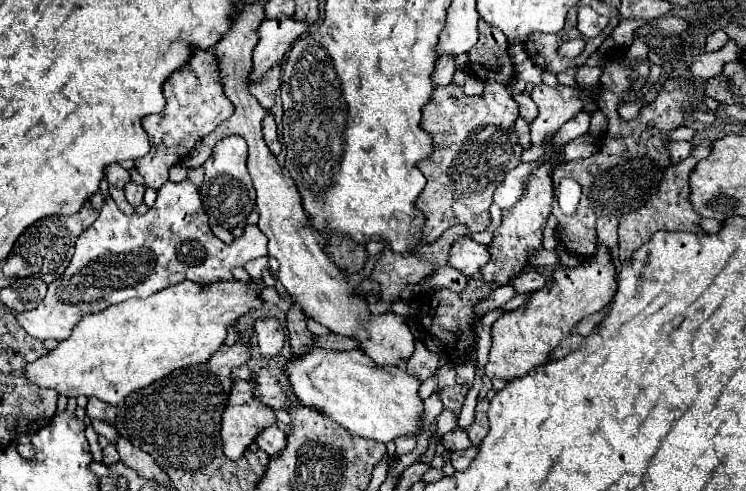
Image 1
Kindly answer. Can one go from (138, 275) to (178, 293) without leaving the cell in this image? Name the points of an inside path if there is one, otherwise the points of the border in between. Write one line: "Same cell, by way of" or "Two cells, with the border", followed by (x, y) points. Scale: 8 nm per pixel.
Two cells, with the border (140, 298), (148, 298), (151, 294), (158, 293), (158, 291), (162, 291), (162, 289), (174, 283), (181, 283), (186, 279), (194, 281)

